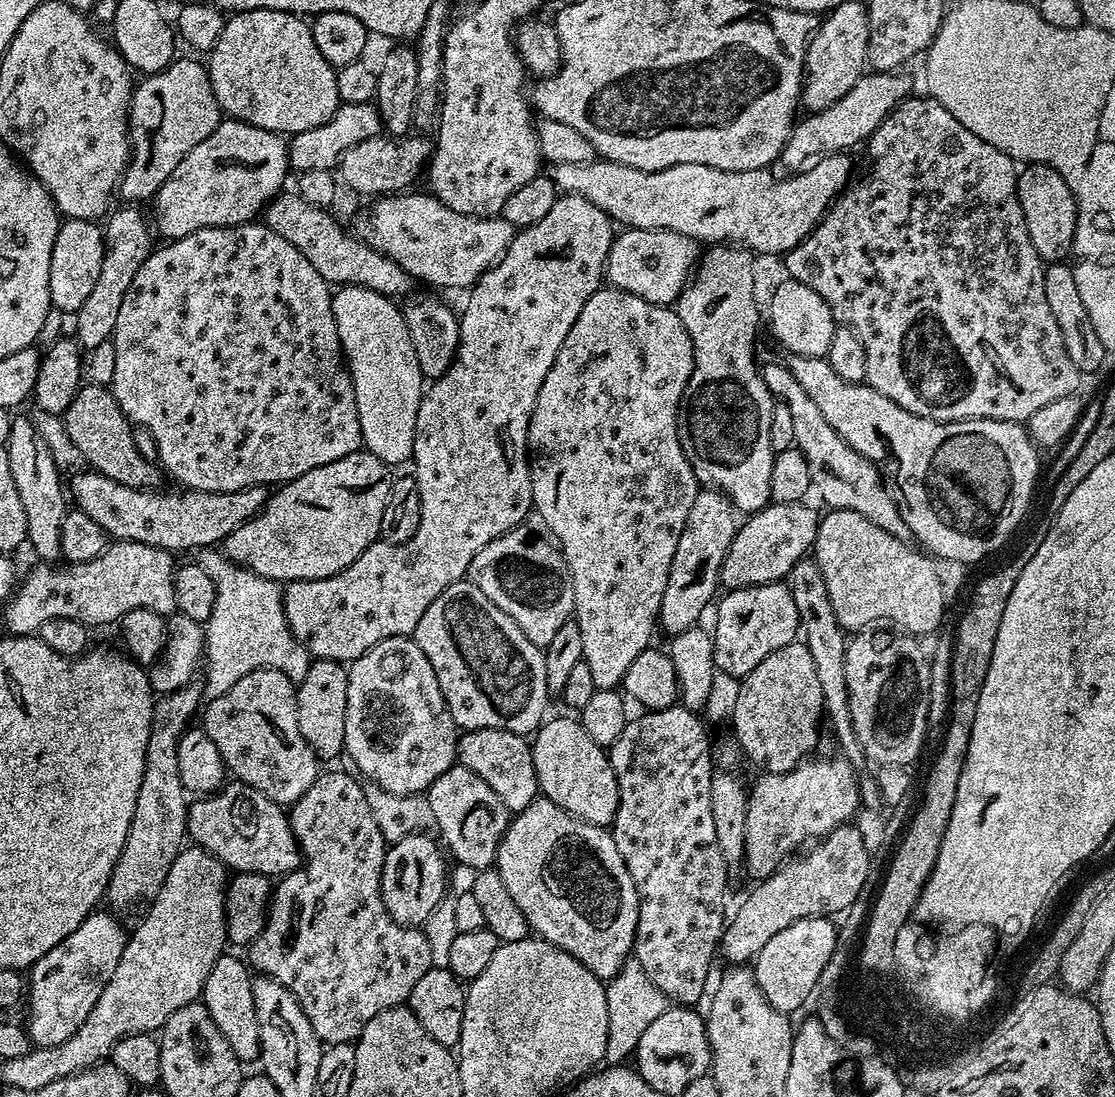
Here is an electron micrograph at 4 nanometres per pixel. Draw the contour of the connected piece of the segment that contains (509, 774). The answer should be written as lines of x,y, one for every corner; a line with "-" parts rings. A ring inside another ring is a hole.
479,728
473,732
465,731
458,740
458,760
464,767
474,770
494,794
515,814
526,810
530,802
541,795
540,783
534,770
534,758
529,741
517,732

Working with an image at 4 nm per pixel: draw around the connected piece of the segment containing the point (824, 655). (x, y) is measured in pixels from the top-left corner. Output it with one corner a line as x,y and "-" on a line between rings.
805,558
796,563
794,570
790,570
786,583
794,598
794,606
798,606
802,643
810,650
814,666
818,670
827,723
832,723
832,730
840,743
839,751
844,759
849,760
853,768
863,769
866,757
862,742
858,742
858,734
854,734
854,722
850,718
850,694
846,690
846,650
849,637
846,629
838,622
838,614
834,614
830,590
826,590
826,578
822,578
822,570
814,558

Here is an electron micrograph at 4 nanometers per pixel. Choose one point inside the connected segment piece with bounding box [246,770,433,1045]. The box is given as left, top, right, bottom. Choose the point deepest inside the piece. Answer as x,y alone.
329,939

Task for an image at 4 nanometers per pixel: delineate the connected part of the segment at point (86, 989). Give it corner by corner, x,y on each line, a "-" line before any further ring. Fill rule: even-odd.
93,910
90,915
54,950
50,950
38,962
32,965
30,975
26,980
26,1005
28,1004
28,1024
26,1023
26,1035
35,1047
45,1048
46,1046
58,1046
66,1042
76,1031
82,1022
86,1022
86,1014
94,1010
94,1002
102,998
102,990
106,982
110,982
110,974
114,974
118,966
118,958
122,958
122,950
126,946
129,933
118,921
112,918
113,913

